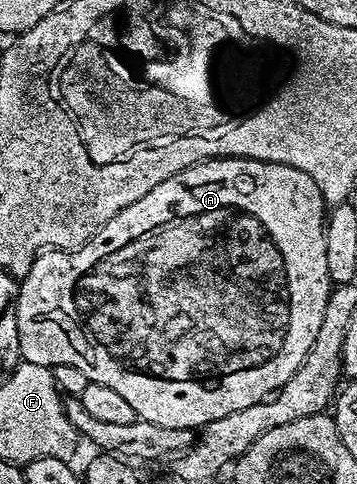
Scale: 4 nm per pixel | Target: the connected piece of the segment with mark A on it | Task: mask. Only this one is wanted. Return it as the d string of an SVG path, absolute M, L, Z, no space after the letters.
M208 159L204 163L192 165L180 173L168 177L168 181L160 181L160 185L156 185L156 189L152 189L149 193L144 193L144 197L140 197L140 201L132 201L132 205L128 205L128 209L120 209L120 213L116 213L116 217L108 220L83 247L77 247L75 251L47 249L35 259L32 269L28 269L28 273L21 276L18 285L16 322L20 324L22 358L25 362L32 365L44 365L51 369L56 365L73 365L76 369L81 369L84 372L84 377L88 377L91 383L108 385L108 389L113 389L116 393L120 393L120 397L124 397L124 401L128 401L128 405L132 405L135 416L144 421L152 421L152 425L201 429L207 423L216 421L220 417L226 417L230 413L236 413L237 410L247 409L250 405L256 405L267 397L273 396L280 387L284 386L285 382L296 373L298 367L304 362L306 354L309 353L310 346L316 340L321 318L324 317L325 303L328 301L332 290L330 274L328 273L328 257L324 257L324 237L326 236L327 218L328 211L323 204L322 194L316 185L316 181L312 181L312 177L308 177L308 173L304 173L300 169L292 169L283 163L265 163L259 159Z

